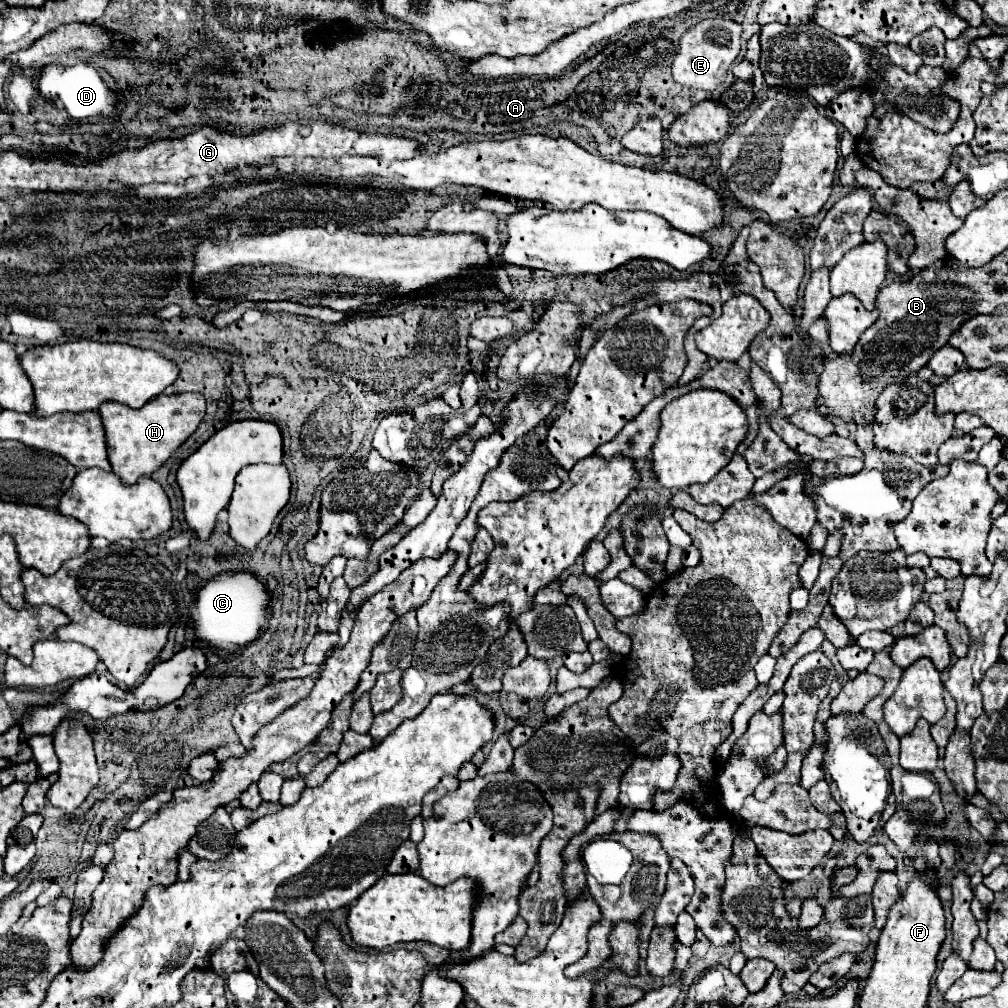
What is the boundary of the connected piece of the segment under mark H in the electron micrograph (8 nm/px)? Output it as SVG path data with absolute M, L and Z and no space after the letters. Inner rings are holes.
M200 392L158 394L140 410L134 410L120 402L102 402L98 414L106 432L108 462L112 466L112 472L122 480L122 484L134 484L140 476L150 476L198 428L204 412L206 404Z

